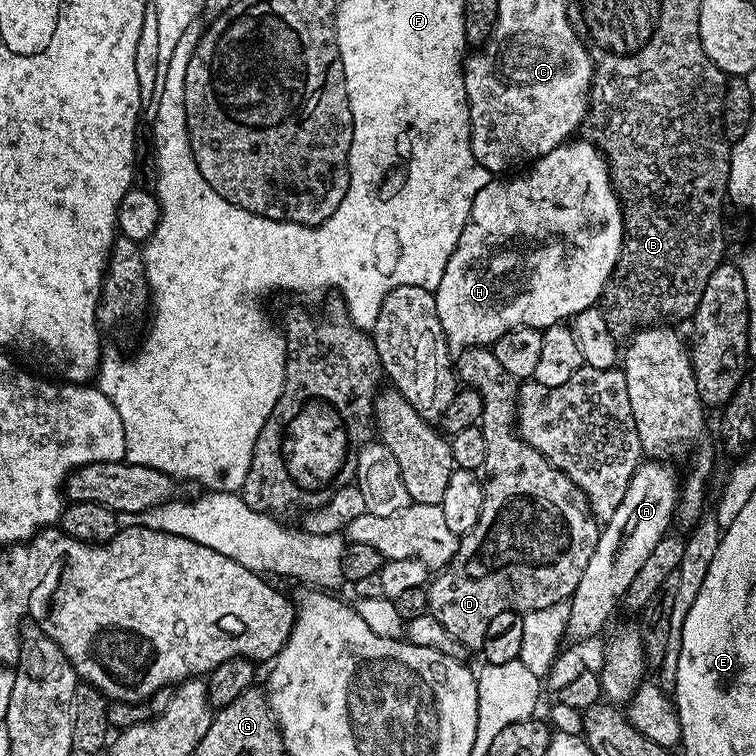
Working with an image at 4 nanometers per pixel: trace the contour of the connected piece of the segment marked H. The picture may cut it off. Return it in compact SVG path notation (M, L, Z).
M569 139L559 144L554 150L550 150L550 154L539 156L519 174L512 174L507 178L489 179L488 184L482 186L482 190L478 190L470 206L470 218L462 230L462 238L458 238L458 246L446 262L446 274L442 274L442 282L434 289L438 306L438 322L442 322L442 330L448 339L449 349L463 350L473 346L484 346L502 338L502 334L515 328L543 330L561 322L571 321L572 317L582 310L597 307L598 301L604 295L604 289L612 279L612 273L616 271L616 265L620 262L620 251L624 249L624 215L620 209L620 200L612 189L607 160L591 140L576 139Z

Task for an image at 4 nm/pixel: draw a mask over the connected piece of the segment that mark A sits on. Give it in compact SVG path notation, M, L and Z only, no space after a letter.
M644 462L637 468L636 473L630 478L626 486L626 494L614 510L614 514L603 525L602 531L596 539L596 548L592 552L590 562L586 562L586 570L582 570L582 578L570 597L569 622L567 635L576 640L588 640L591 636L596 636L608 624L608 619L616 610L616 606L621 604L622 598L627 597L630 590L630 582L634 582L634 577L638 575L638 570L642 570L642 565L646 558L658 546L661 538L669 535L668 528L674 524L674 517L678 512L678 501L682 484L676 480L676 472L668 465L668 462Z

